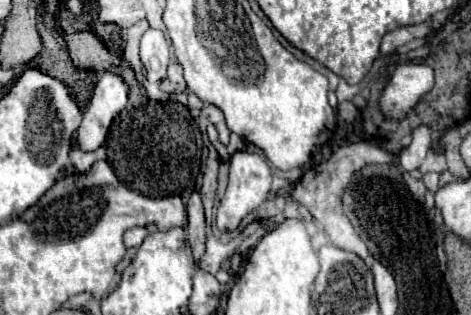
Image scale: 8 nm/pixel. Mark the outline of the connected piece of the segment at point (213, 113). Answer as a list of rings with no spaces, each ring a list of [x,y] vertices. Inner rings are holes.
[[[206,104],[206,106],[202,108],[202,114],[200,114],[200,116],[202,116],[204,120],[216,124],[216,128],[218,128],[218,132],[220,132],[220,142],[222,142],[222,144],[228,144],[230,130],[228,130],[226,124],[224,124],[224,114],[222,114],[222,110],[220,110],[218,106],[214,106],[214,104]]]

